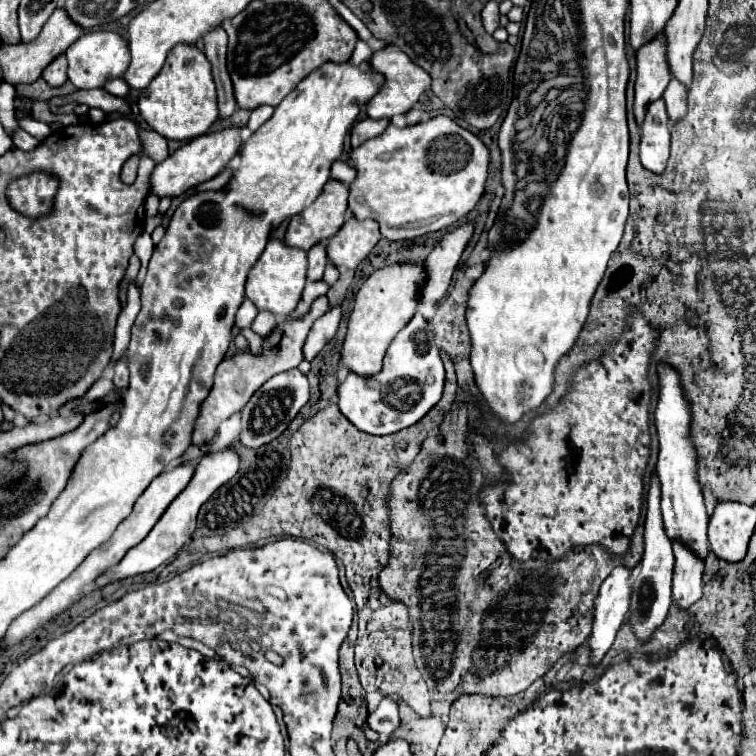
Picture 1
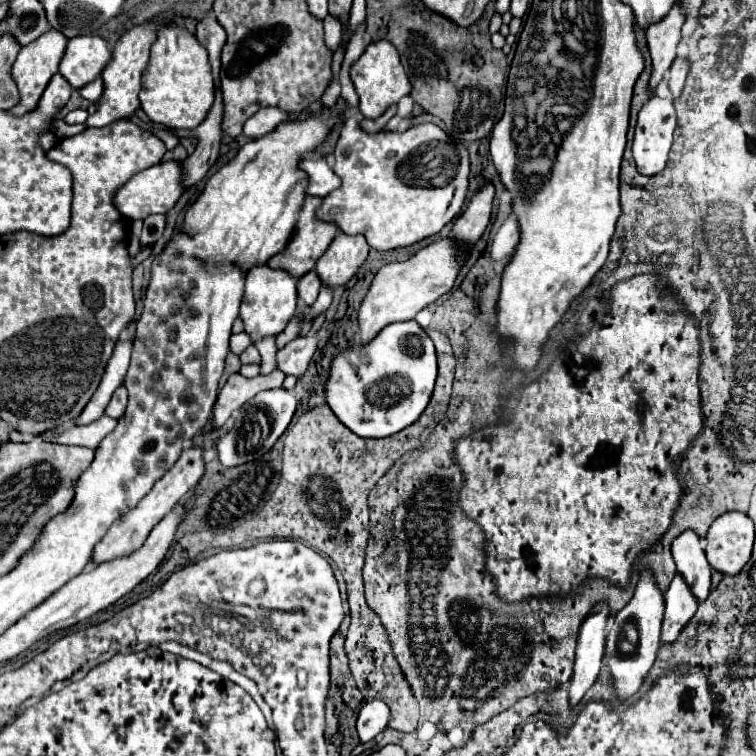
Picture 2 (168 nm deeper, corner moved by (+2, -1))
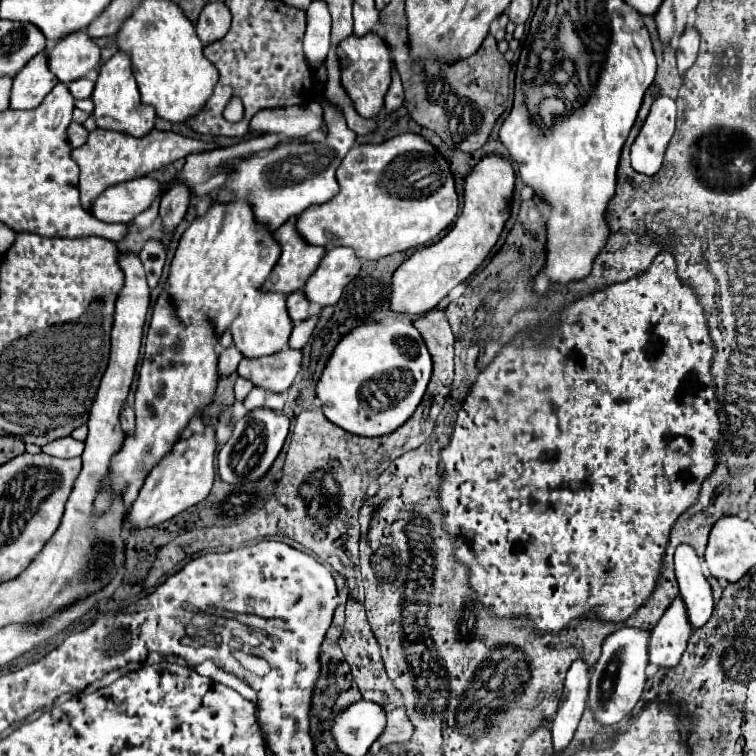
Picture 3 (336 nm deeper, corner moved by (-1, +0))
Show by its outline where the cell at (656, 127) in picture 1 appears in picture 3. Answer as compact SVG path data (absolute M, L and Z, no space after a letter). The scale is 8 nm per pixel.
M659 96L631 146L631 166L639 174L655 176L663 164L665 148L675 132L675 100Z

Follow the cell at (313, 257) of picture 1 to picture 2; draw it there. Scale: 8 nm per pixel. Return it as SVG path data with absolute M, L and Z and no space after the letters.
M308 271L304 277L298 279L298 297L306 305L312 305L316 301L318 291L320 291L320 277L316 277L314 271Z

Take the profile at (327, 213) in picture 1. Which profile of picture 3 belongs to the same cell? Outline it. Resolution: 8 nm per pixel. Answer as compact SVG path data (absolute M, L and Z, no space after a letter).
M295 218L287 220L279 230L275 230L275 240L279 240L281 256L269 278L261 286L263 292L281 292L291 294L303 288L307 278L319 266L325 250L319 246L309 246L299 240Z

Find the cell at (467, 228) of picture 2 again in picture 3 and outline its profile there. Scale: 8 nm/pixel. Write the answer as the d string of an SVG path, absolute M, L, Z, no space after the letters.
M497 154L483 156L465 178L463 190L463 212L447 236L437 244L419 248L395 270L391 294L393 312L419 316L433 310L461 280L467 280L483 264L511 216L509 204L515 190L515 170L511 160Z

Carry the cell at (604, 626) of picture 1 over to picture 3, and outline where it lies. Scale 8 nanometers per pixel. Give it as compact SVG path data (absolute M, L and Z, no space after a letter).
M577 660L567 672L559 710L551 720L551 738L555 754L563 752L573 740L581 714L587 706L587 690L589 690L589 670L585 662Z

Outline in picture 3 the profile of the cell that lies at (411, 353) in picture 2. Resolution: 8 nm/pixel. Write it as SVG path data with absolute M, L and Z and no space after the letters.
M393 322L393 324L363 324L353 328L331 352L321 378L317 382L315 394L321 400L321 410L327 420L341 426L343 430L357 436L385 436L395 432L419 406L431 378L431 356L421 334L413 324Z

